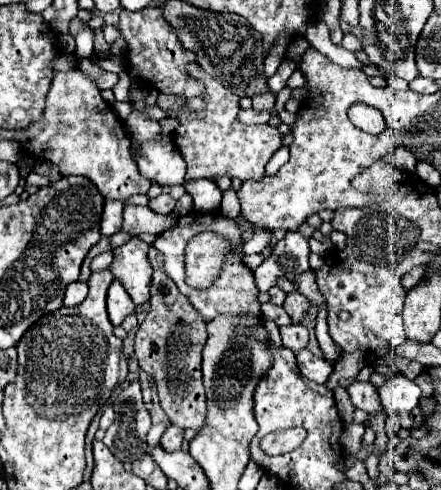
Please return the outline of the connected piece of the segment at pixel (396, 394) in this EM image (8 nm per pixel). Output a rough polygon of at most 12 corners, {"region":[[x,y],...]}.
{"region":[[395,371],[379,389],[389,415],[411,429],[421,389]]}

